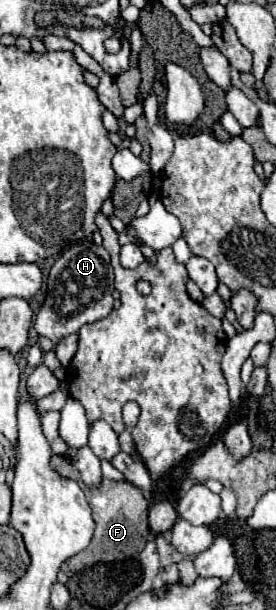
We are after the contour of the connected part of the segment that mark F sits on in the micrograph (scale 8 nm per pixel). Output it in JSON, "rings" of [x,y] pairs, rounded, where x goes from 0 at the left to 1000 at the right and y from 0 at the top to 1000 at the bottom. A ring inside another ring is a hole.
{"rings":[[[196,748],[181,754],[181,761],[196,761],[203,774],[217,774],[225,780],[261,784],[290,793],[290,800],[304,803],[304,810],[326,823],[341,856],[348,856],[348,869],[341,869],[326,895],[246,918],[246,931],[261,938],[283,938],[283,934],[355,925],[355,921],[413,921],[413,918],[471,915],[471,911],[486,911],[486,905],[500,905],[500,898],[514,898],[514,892],[529,892],[529,879],[543,875],[536,820],[522,816],[507,800],[493,800],[464,787],[391,787],[391,784],[370,784],[370,790],[348,797],[312,797],[290,784],[290,774],[268,767],[268,761],[246,751]]]}

